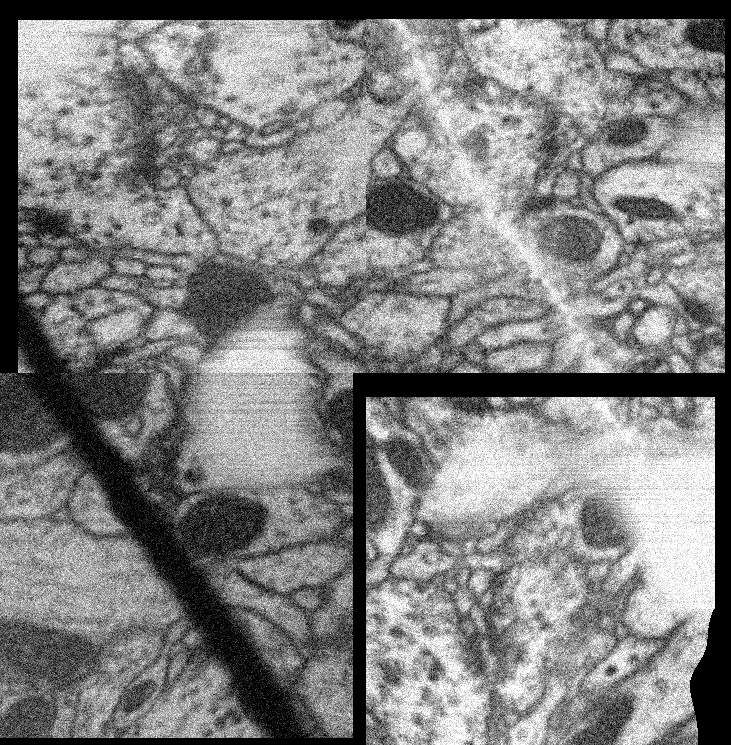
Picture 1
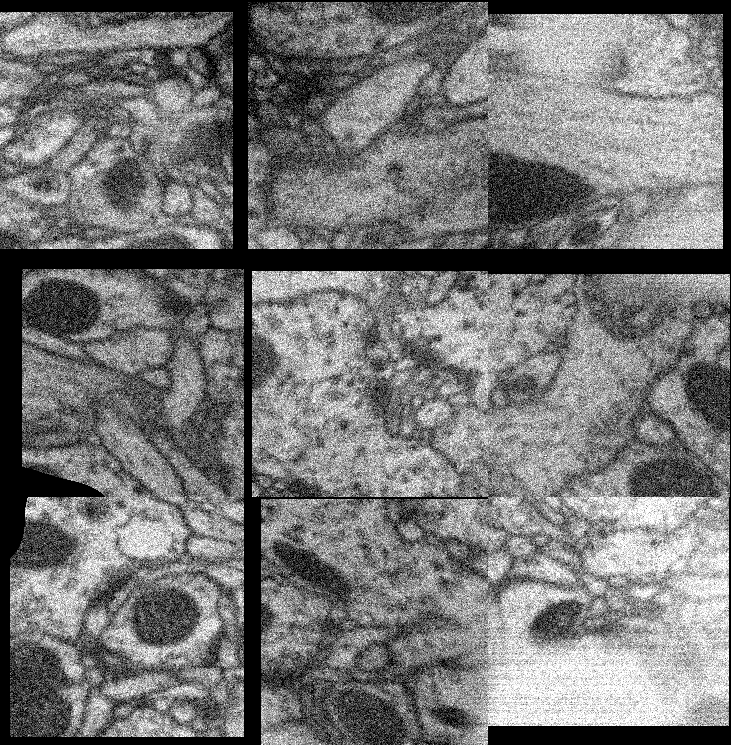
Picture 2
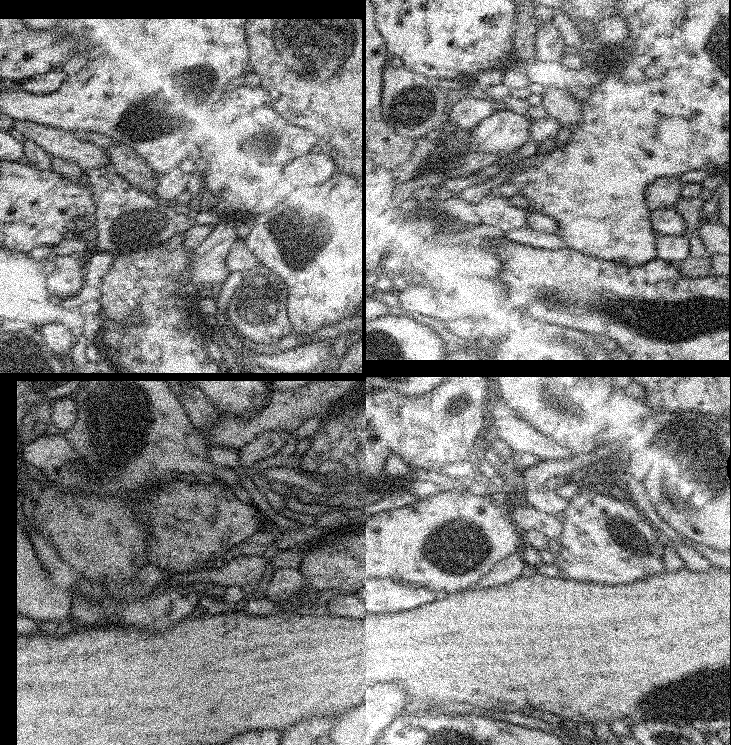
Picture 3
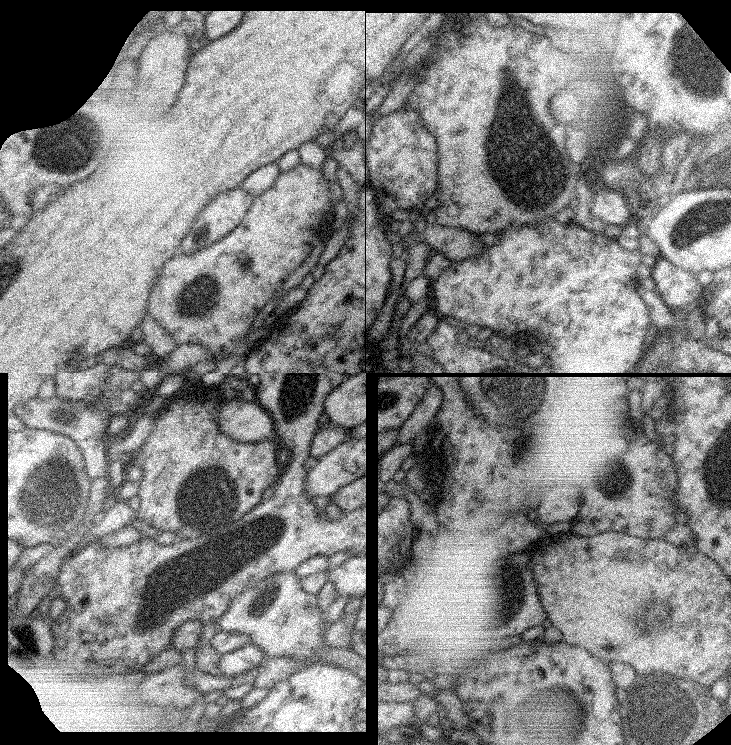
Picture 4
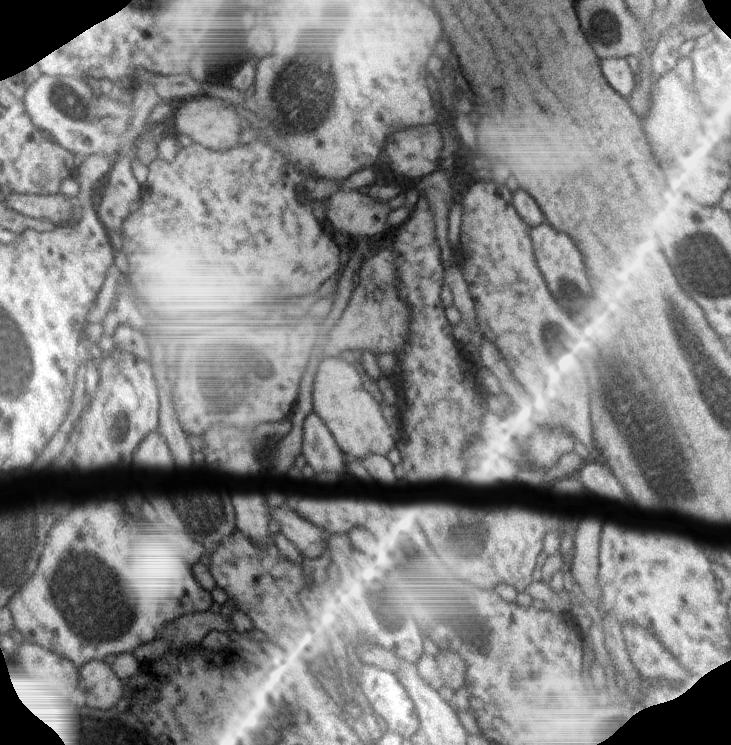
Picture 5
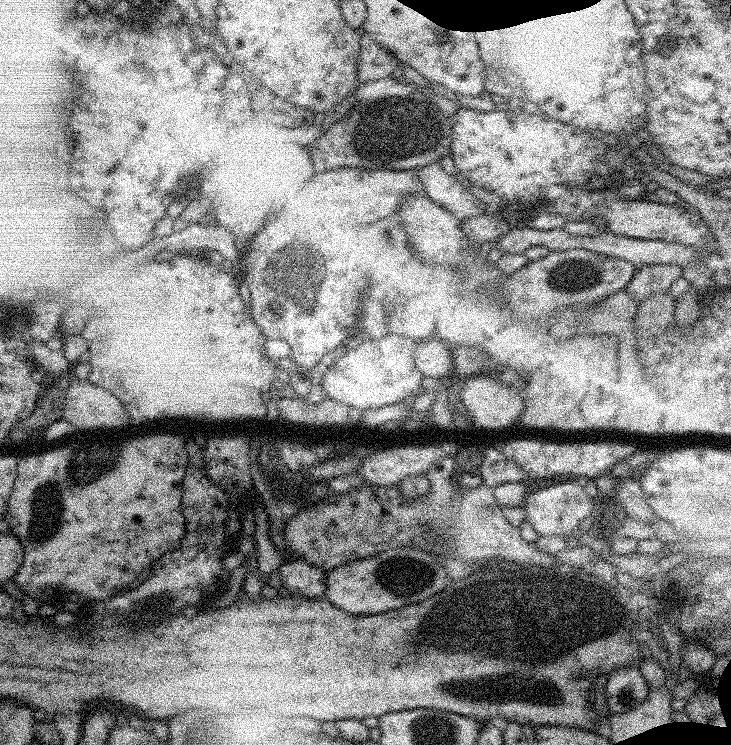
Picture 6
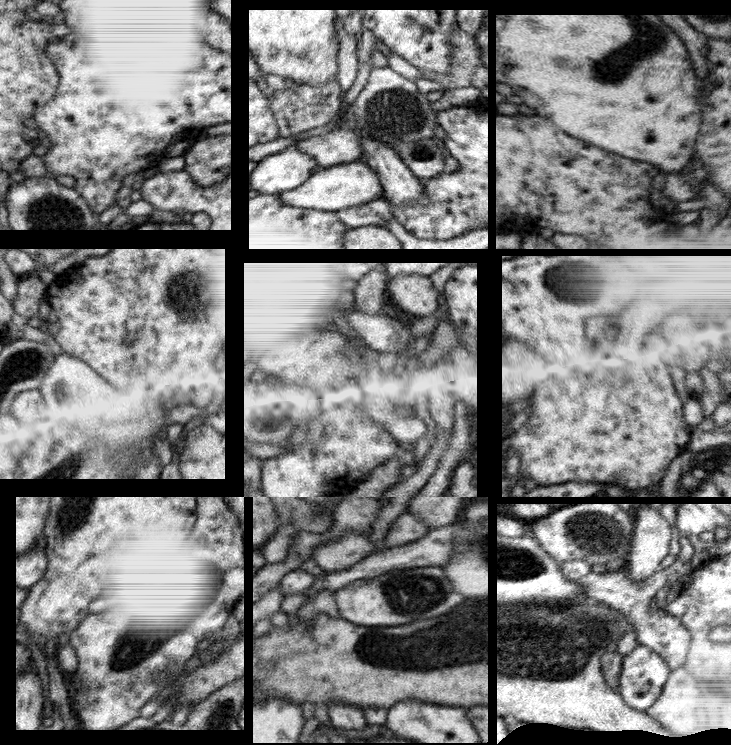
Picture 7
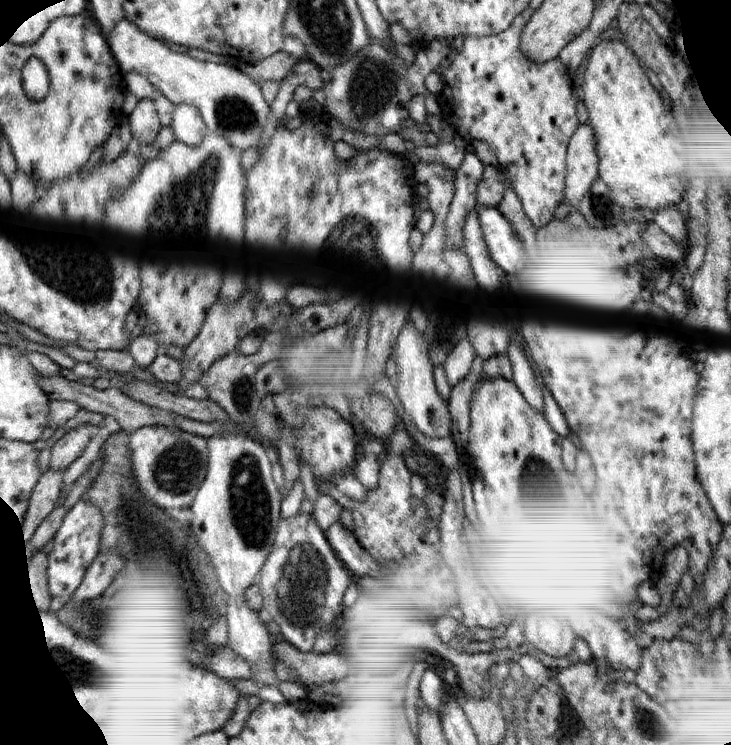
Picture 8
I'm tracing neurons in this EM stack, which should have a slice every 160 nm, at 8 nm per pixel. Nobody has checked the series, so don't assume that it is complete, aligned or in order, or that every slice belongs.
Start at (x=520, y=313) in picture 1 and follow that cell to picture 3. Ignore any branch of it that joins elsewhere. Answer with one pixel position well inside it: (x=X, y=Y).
(x=259, y=307)

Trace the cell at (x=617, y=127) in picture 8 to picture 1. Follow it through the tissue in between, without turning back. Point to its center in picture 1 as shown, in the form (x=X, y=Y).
(x=285, y=204)

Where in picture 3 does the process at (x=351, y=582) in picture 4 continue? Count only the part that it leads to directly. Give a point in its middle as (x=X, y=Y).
(x=493, y=211)

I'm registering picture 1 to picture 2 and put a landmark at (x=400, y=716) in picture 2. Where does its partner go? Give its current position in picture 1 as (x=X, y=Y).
(x=606, y=222)

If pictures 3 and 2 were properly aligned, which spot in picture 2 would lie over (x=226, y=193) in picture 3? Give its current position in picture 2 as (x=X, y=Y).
(x=283, y=654)

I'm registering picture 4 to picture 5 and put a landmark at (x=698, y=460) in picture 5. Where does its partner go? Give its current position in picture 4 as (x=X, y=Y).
(x=25, y=313)

